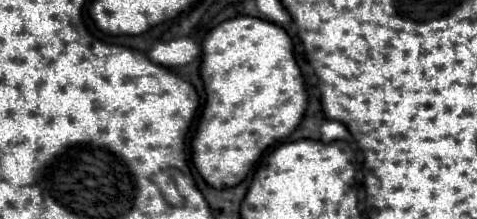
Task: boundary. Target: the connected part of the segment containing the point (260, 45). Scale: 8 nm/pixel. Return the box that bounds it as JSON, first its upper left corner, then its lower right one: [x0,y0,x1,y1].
[192,16,308,188]

